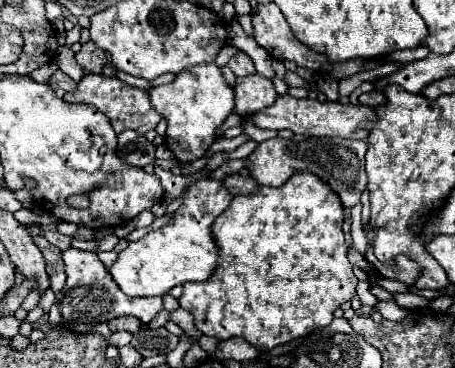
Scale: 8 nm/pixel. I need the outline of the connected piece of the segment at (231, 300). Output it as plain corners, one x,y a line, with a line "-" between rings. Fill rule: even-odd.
309,172
293,174
293,178
279,188
259,186
257,194
235,196
229,208
211,224
219,254
215,274
203,282
183,284
183,296
179,298
181,308
193,314
195,326
205,336
217,336
221,340
241,336
261,352
301,338
315,328
329,326
333,310
351,300
357,286
341,224
341,200
325,182

